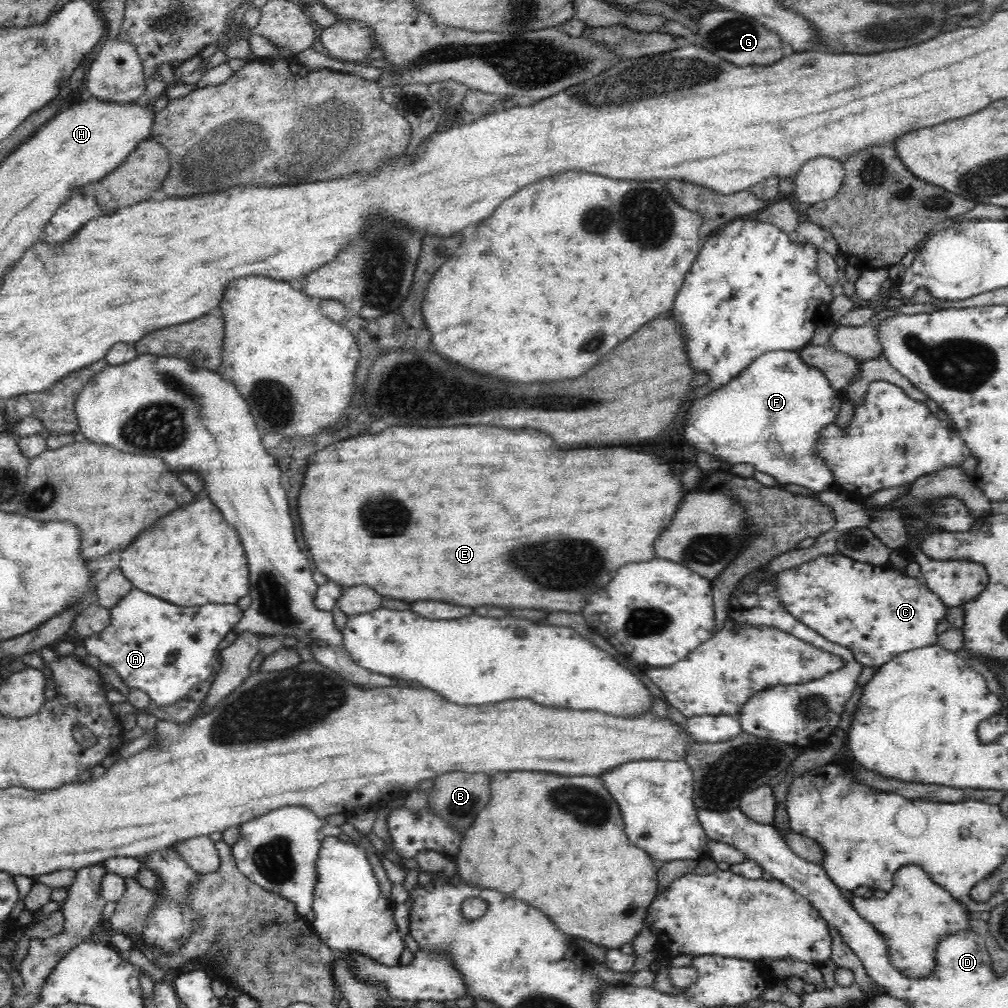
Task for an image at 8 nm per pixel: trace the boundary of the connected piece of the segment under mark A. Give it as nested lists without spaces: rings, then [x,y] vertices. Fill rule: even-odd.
[[[134,587],[116,606],[110,608],[110,614],[109,626],[84,641],[87,652],[98,656],[101,664],[115,670],[129,690],[146,692],[152,702],[160,707],[188,698],[190,690],[198,682],[204,682],[214,674],[212,665],[215,663],[218,644],[232,632],[234,625],[243,617],[243,610],[237,604],[224,603],[178,606]]]

